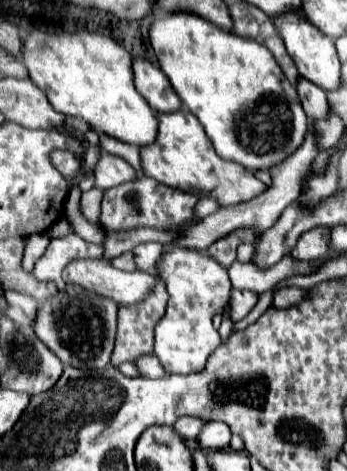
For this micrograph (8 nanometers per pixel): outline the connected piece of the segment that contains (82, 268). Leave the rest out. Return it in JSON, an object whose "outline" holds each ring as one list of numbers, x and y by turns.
{"outline":[[73,259,71,263,67,263,67,267,63,269,63,281,65,283,77,283,81,285,83,289,87,291,93,291,93,293,99,293,103,297,109,297,113,299,115,303,123,305,123,307,129,307,133,303,139,303,147,297,147,293,153,289,155,277,149,275,149,273,143,273,143,271,133,271,133,273,127,273,127,271,121,271,121,269,115,269,109,261,101,261,101,259]]}

